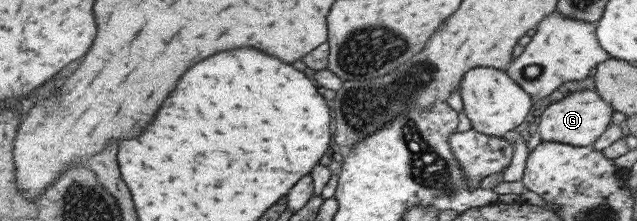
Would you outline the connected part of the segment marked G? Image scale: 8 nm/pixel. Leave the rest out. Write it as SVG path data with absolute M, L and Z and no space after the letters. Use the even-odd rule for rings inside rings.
M584 89L570 93L570 96L550 104L540 114L537 132L542 141L572 146L585 147L592 146L594 140L598 138L610 123L613 109L602 101L595 89Z

